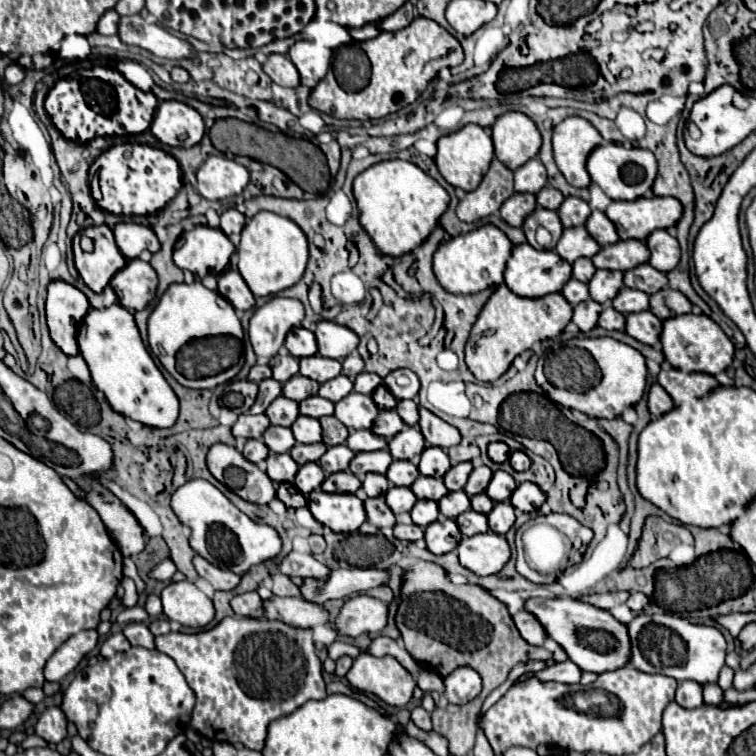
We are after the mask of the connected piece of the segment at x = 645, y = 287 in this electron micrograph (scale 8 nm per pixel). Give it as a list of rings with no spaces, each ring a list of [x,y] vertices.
[[[641,263],[641,265],[625,271],[623,281],[625,281],[625,287],[639,289],[647,295],[653,295],[667,285],[667,275],[653,269],[649,263]]]

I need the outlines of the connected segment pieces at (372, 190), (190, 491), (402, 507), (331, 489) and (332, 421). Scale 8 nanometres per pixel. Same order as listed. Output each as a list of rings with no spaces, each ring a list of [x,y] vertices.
[[[389,159],[371,165],[353,181],[353,193],[359,207],[359,221],[385,255],[401,257],[421,245],[439,217],[447,209],[449,193],[423,173],[415,163],[403,159]]]
[[[193,479],[181,485],[171,499],[171,507],[183,525],[191,529],[189,545],[221,569],[243,575],[251,565],[267,561],[281,551],[279,535],[269,525],[259,525],[239,511],[215,485],[203,479]]]
[[[391,487],[385,493],[385,499],[387,499],[387,505],[391,507],[391,511],[395,515],[409,513],[417,501],[417,497],[411,493],[411,489],[395,489],[395,487]]]
[[[343,471],[329,475],[323,481],[321,489],[327,493],[355,493],[357,489],[361,489],[361,481],[351,471]]]
[[[321,417],[319,423],[323,427],[323,443],[327,447],[343,445],[347,441],[349,431],[347,431],[347,427],[339,419],[335,419],[335,417]]]

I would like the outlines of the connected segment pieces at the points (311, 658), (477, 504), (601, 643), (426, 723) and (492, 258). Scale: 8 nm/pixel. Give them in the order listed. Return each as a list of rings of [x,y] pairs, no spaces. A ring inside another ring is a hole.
[[[225,617],[215,627],[201,633],[167,633],[155,637],[155,649],[169,655],[195,691],[197,703],[191,715],[191,729],[213,741],[239,741],[253,751],[265,749],[267,729],[271,721],[293,713],[309,699],[321,701],[327,697],[321,675],[321,661],[315,653],[313,631],[285,625],[283,621]]]
[[[479,493],[479,495],[475,495],[475,497],[471,497],[471,509],[473,511],[477,511],[477,513],[491,513],[491,509],[493,509],[493,501],[485,495],[485,493]]]
[[[531,597],[525,601],[525,611],[535,615],[535,619],[545,629],[547,637],[557,641],[567,657],[581,669],[603,673],[607,669],[619,669],[627,665],[629,657],[629,637],[627,627],[619,623],[613,615],[593,605],[575,599],[545,599],[545,597]]]
[[[415,707],[415,709],[411,711],[411,717],[413,717],[413,723],[419,728],[425,731],[433,729],[431,717],[429,717],[429,713],[427,713],[423,707]]]
[[[487,223],[469,233],[441,241],[433,255],[433,273],[437,281],[443,285],[443,289],[447,289],[449,293],[455,295],[477,293],[491,285],[503,283],[503,269],[505,261],[511,255],[511,249],[513,243],[507,239],[507,235],[499,227]]]

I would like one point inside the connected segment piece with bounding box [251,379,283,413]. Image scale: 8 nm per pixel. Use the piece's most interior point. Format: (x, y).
(269, 389)

